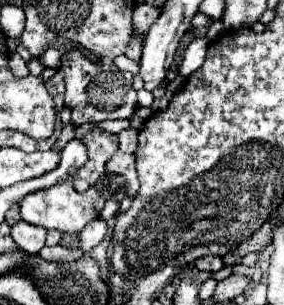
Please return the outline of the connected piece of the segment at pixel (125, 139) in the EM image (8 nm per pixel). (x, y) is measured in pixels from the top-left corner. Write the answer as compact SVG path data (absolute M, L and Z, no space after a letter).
M126 128L126 130L120 130L118 132L118 148L126 154L134 154L136 152L136 130L132 128Z

